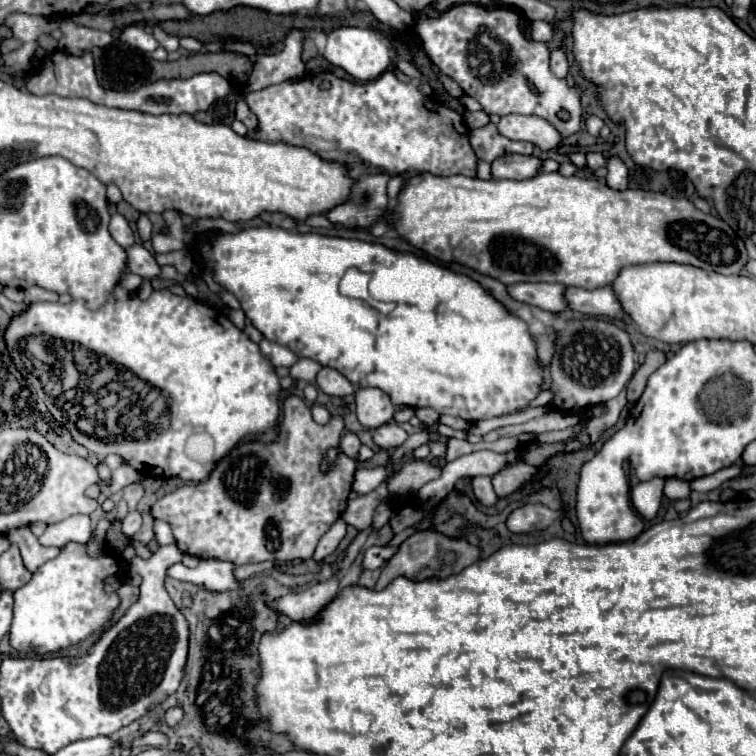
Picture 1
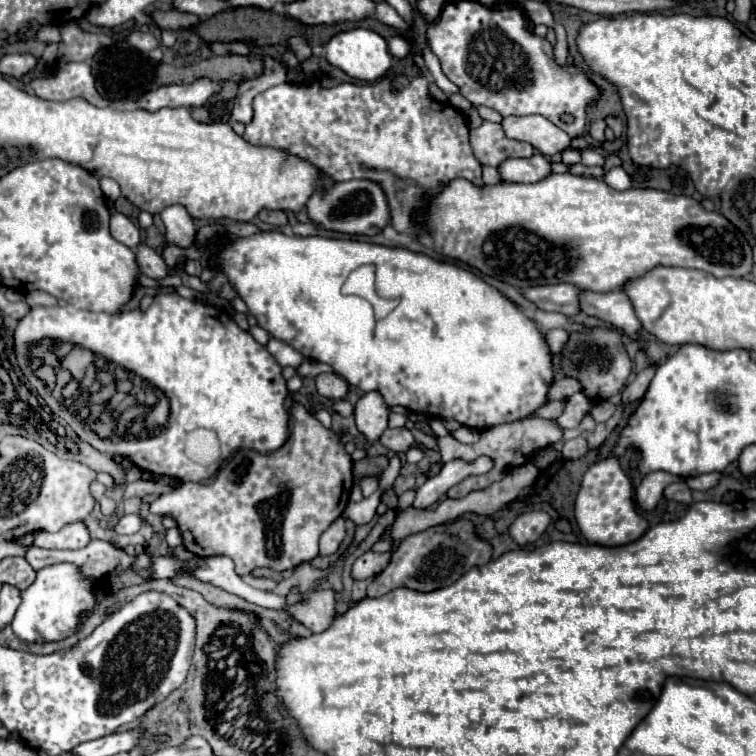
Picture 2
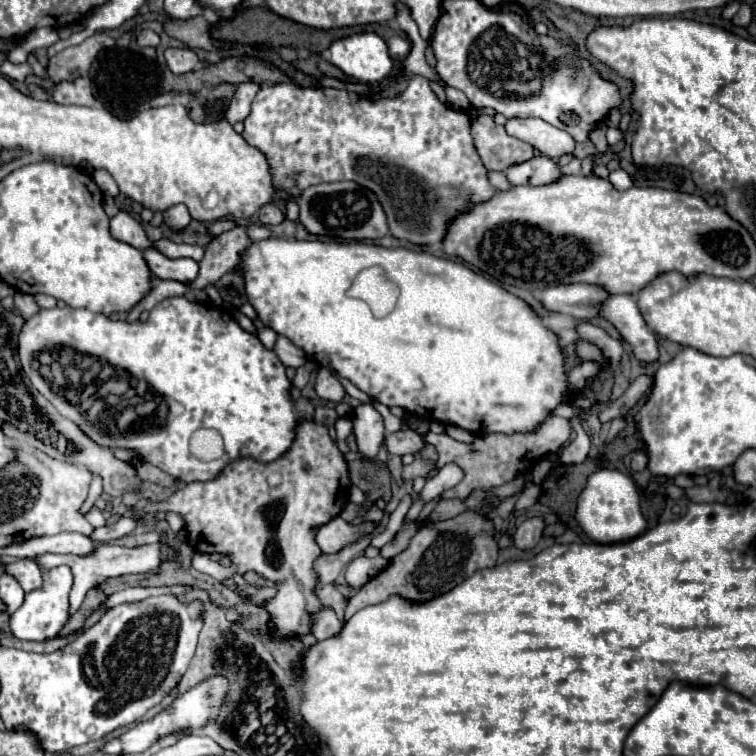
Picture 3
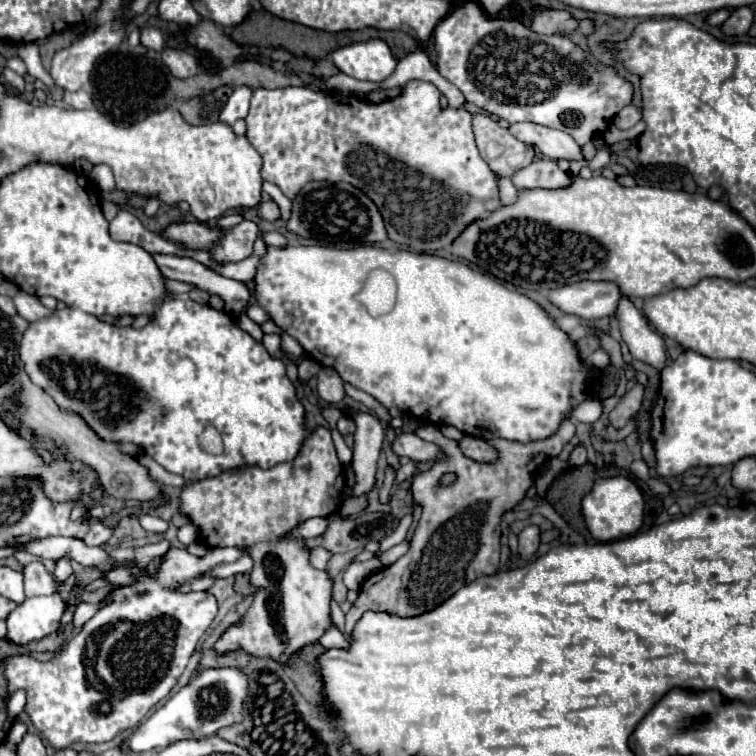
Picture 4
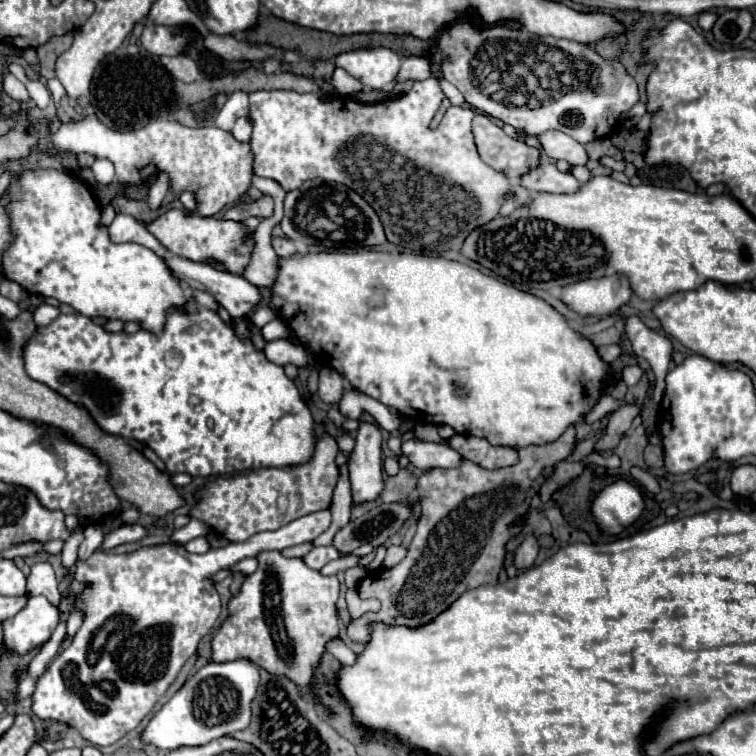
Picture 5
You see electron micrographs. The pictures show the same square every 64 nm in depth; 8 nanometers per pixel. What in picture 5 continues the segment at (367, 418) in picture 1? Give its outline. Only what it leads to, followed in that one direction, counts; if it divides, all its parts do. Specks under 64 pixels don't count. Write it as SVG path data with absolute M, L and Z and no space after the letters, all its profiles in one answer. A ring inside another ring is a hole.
M360 422L356 434L356 448L350 456L350 486L356 504L374 502L384 492L382 478L382 434L376 424Z

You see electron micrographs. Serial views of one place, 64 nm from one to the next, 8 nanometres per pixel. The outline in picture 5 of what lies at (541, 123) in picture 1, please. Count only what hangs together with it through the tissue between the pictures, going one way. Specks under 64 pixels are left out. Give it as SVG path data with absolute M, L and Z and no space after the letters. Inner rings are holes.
M556 130L544 132L538 136L538 142L542 144L542 150L554 160L566 160L572 166L588 164L588 154L584 146L564 132L556 132Z

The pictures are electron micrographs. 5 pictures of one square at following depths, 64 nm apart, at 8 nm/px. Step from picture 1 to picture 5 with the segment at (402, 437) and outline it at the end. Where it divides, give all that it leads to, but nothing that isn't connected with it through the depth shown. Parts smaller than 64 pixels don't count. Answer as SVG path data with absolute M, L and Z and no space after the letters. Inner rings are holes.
M424 440L402 442L402 454L404 452L406 452L406 458L410 460L410 464L424 472L432 470L432 468L458 468L464 460L450 446L436 444L436 442L424 442Z

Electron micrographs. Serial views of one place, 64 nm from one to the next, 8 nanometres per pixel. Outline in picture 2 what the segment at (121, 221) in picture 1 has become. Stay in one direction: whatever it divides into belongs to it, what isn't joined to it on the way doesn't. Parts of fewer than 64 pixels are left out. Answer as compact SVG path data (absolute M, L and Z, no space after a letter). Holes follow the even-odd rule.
M120 212L114 214L112 220L110 220L110 234L118 242L122 242L130 248L136 248L142 242L140 240L140 228L126 214L120 214Z

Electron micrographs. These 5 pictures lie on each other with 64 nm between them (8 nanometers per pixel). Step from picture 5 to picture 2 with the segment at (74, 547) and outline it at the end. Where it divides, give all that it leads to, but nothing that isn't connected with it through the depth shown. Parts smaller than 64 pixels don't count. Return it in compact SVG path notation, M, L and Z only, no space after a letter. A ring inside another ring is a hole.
M56 564L38 570L30 588L22 592L22 604L12 618L14 634L24 642L52 642L66 638L76 630L80 612L90 612L94 606L94 582L78 574L74 564Z

